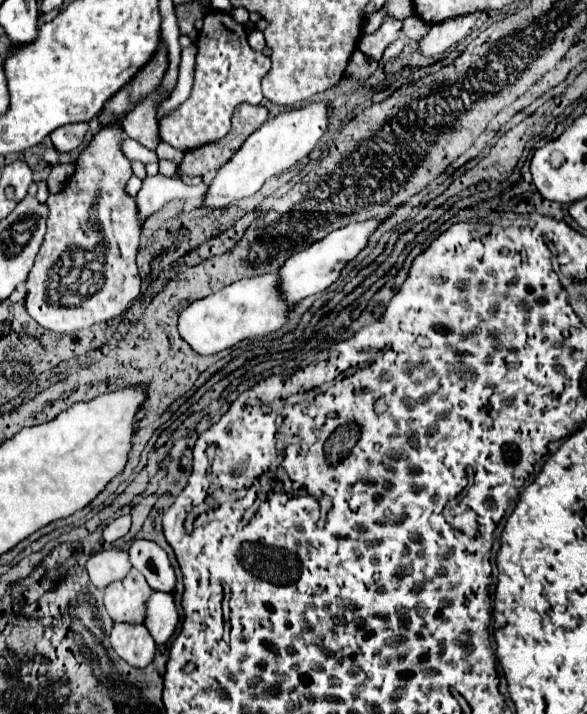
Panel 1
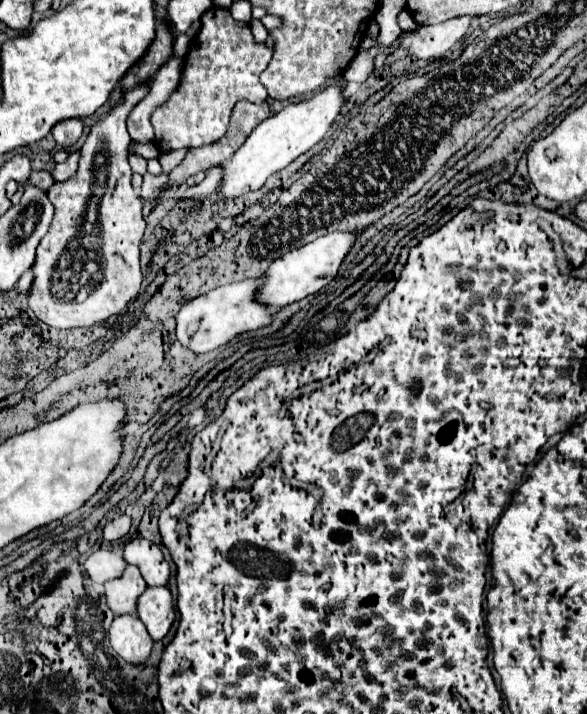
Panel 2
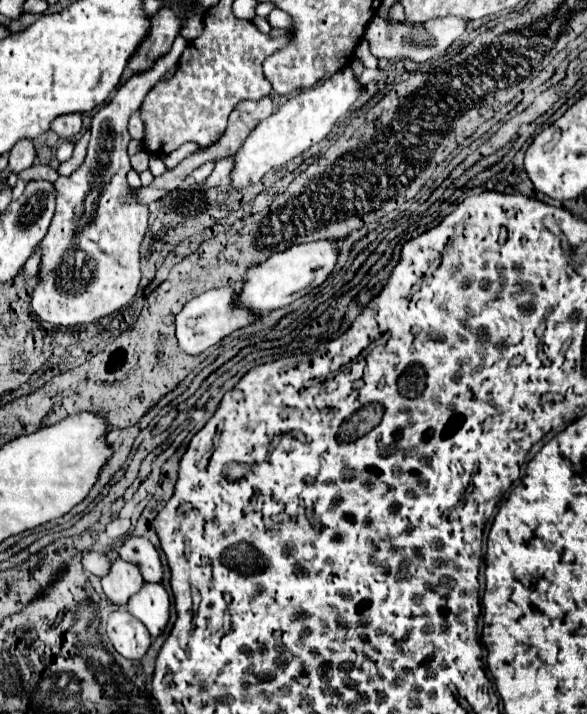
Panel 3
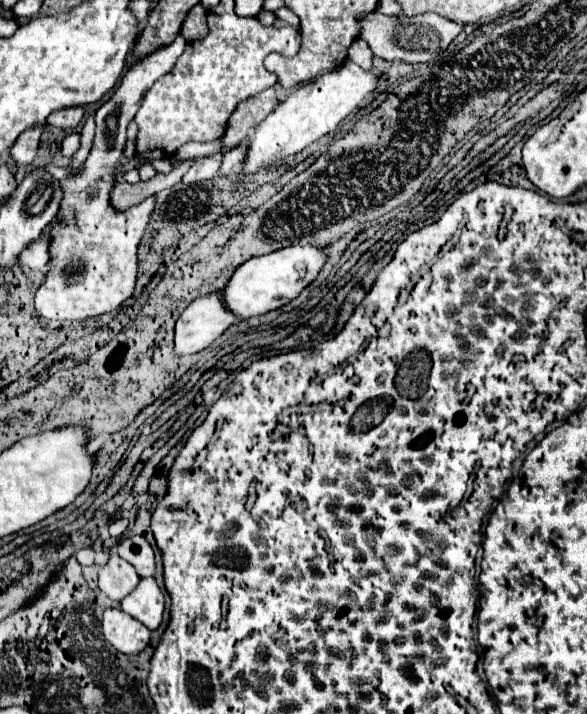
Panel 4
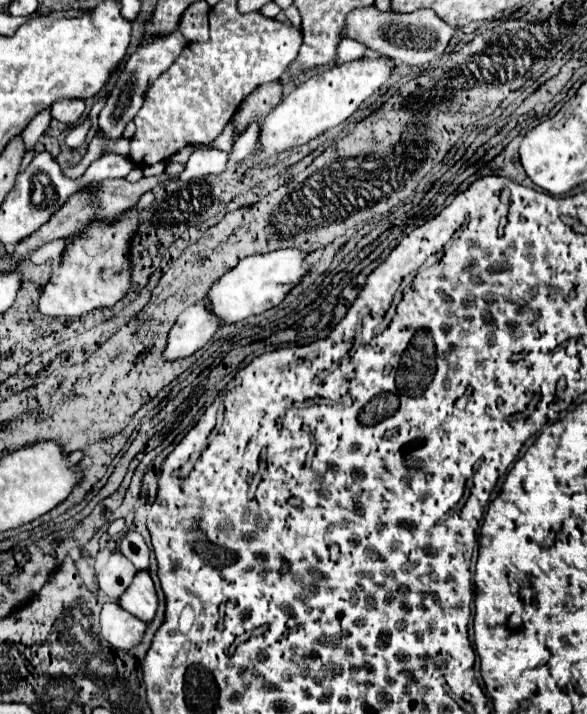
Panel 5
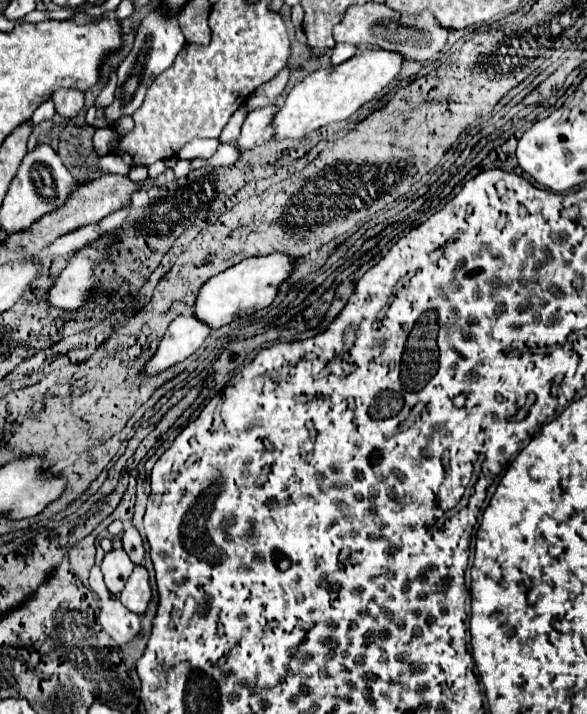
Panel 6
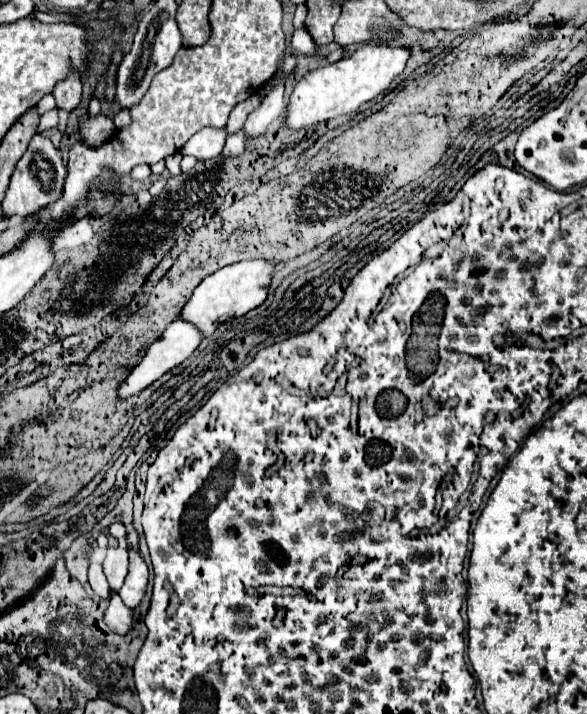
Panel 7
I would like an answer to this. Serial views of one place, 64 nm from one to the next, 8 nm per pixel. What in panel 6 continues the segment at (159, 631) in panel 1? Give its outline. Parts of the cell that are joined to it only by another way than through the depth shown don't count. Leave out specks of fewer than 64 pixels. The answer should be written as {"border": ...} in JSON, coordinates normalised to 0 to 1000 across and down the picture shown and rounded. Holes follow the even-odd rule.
{"border":[[[232,790],[211,826],[204,829],[204,843],[218,854],[225,854],[232,860],[245,860],[256,835],[259,835],[259,826],[256,826],[256,815],[252,815],[252,798],[242,790]]]}

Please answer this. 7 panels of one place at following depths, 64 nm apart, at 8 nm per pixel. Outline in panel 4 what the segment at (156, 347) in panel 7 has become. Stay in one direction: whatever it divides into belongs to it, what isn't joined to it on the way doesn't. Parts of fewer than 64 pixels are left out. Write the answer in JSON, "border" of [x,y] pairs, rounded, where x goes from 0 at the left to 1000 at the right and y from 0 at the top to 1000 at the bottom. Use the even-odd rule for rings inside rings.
{"border":[[[375,412],[334,417],[300,451],[296,496],[317,499],[354,487],[399,448],[402,443],[375,426]]]}

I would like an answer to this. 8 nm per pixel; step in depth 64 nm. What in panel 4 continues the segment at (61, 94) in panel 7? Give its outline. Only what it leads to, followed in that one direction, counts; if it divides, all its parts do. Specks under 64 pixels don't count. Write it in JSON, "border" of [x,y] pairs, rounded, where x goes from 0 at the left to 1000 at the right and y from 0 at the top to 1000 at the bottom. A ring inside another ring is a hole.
{"border":[[[123,148],[123,151],[106,151],[106,154],[95,154],[82,162],[82,174],[89,176],[99,176],[99,179],[119,179],[126,182],[136,171],[140,171],[140,162],[143,162],[143,151],[140,148]]]}

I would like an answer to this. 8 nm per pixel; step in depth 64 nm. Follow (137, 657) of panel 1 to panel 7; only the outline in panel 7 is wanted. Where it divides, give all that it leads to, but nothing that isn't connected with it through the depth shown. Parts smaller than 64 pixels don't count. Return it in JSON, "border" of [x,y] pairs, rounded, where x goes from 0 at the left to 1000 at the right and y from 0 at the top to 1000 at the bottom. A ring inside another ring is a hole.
{"border":[[[198,829],[187,835],[187,846],[181,854],[181,874],[201,888],[215,888],[225,874],[225,854],[204,840]]]}

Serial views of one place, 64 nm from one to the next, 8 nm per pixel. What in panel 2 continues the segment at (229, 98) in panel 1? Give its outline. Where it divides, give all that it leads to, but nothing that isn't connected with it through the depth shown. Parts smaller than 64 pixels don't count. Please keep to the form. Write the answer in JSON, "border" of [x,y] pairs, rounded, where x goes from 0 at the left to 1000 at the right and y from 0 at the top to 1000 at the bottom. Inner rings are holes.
{"border":[[[361,8],[344,22],[344,39],[313,78],[303,120],[256,162],[262,202],[273,210],[303,210],[317,204],[348,204],[385,188],[395,151],[409,140],[443,146],[457,137],[443,104],[463,81],[463,64],[436,59],[422,34],[395,25],[388,11]]]}

